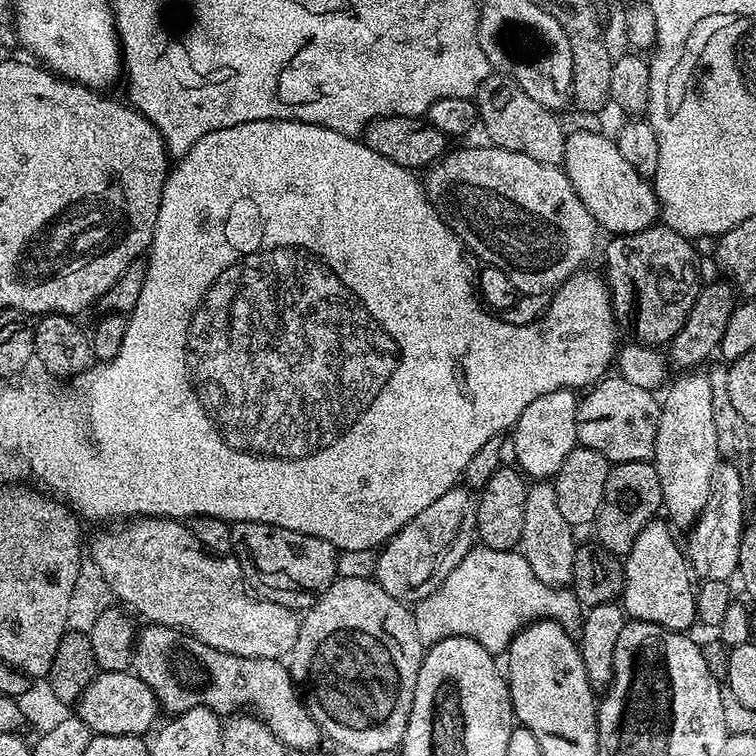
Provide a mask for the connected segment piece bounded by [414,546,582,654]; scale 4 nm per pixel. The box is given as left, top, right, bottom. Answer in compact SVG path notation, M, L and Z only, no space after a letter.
M474 546L462 558L462 562L458 562L458 566L450 570L440 587L435 588L428 597L415 605L414 615L420 640L426 646L437 644L442 638L465 636L474 638L474 642L478 642L478 646L482 646L487 652L504 654L517 632L534 620L553 620L563 628L575 629L582 619L582 606L567 587L552 587L539 581L520 550L499 552Z

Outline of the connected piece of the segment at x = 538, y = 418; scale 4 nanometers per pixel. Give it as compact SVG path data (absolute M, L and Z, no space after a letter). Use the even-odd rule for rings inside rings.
M559 388L550 394L542 394L542 398L534 398L522 410L511 429L510 437L514 442L517 460L515 467L525 477L533 481L547 481L555 477L562 466L566 454L577 447L576 439L576 406L578 396L571 388ZM533 476L533 477L532 477Z

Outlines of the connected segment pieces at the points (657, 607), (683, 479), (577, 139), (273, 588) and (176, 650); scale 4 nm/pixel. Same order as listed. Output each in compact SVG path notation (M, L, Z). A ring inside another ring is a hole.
M657 518L634 538L634 546L630 546L622 560L625 571L622 607L633 620L654 622L675 632L687 633L688 627L697 623L696 588L685 549L676 545L671 531L663 519Z
M690 370L687 372L679 373L680 375L676 380L675 378L667 385L665 389L665 396L661 397L660 403L660 412L658 418L658 431L657 437L654 442L654 454L652 463L655 466L655 470L658 472L658 482L661 483L662 489L662 508L663 511L668 514L667 519L677 528L684 528L683 530L689 529L693 524L696 523L696 519L699 516L700 512L705 508L706 502L709 501L710 494L710 482L713 480L713 470L720 463L719 452L717 450L717 435L715 433L715 425L714 425L714 410L713 410L713 394L710 389L709 378L705 373L702 373L698 370Z
M572 132L564 137L564 173L574 186L574 194L582 198L582 206L590 210L597 225L608 234L625 236L638 230L646 230L657 223L660 200L656 197L653 181L638 174L622 158L615 139L600 132Z
M237 520L232 524L232 552L244 571L247 587L264 597L293 610L307 610L337 579L338 550L322 538L298 534L282 526Z
M149 623L143 627L136 638L132 668L156 695L165 713L179 714L195 707L208 707L219 714L251 710L284 743L285 749L312 752L319 746L322 741L320 727L308 713L283 659L238 657L214 650L214 646L206 646L206 642L193 636L182 638L174 628Z

